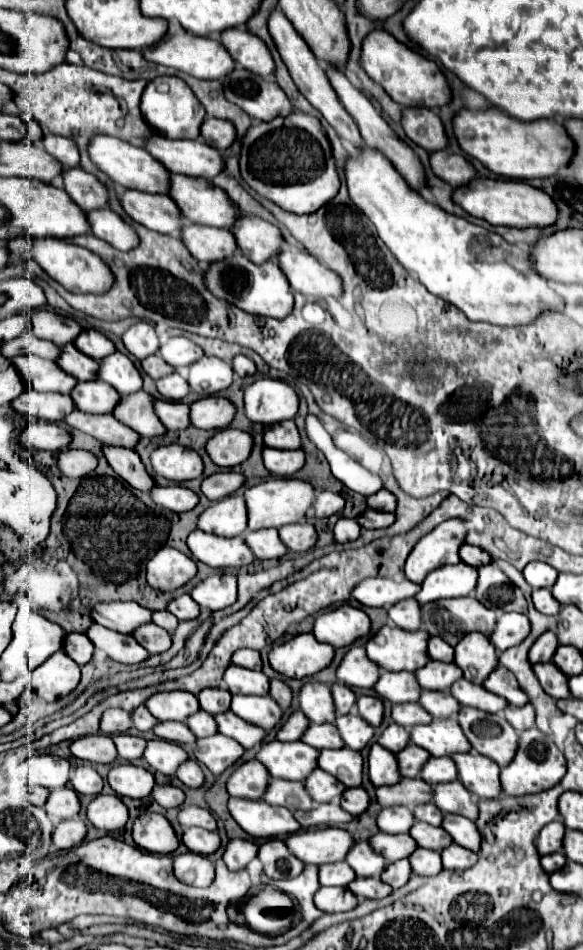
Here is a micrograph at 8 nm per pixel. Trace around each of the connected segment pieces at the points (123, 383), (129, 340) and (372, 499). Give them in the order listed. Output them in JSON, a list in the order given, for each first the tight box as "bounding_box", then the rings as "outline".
[{"bounding_box":[98,352,142,394],"outline":[[[112,352],[106,358],[102,358],[98,364],[100,364],[98,378],[114,386],[118,394],[132,394],[142,388],[140,372],[122,352]]]},{"bounding_box":[122,322,158,360],"outline":[[[136,322],[132,324],[124,334],[122,342],[130,354],[134,354],[138,360],[158,352],[158,336],[154,332],[154,326],[148,322]]]},{"bounding_box":[366,490,396,512],"outline":[[[378,490],[374,496],[366,496],[366,504],[374,510],[384,510],[384,512],[394,512],[396,508],[396,498],[388,490]]]}]

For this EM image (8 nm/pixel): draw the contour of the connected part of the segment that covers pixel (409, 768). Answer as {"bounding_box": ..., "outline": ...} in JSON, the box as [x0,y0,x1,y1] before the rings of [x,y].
{"bounding_box":[396,744,430,778],"outline":[[[408,744],[404,750],[400,750],[400,752],[396,754],[396,758],[398,758],[400,776],[414,778],[414,776],[418,776],[420,768],[422,768],[424,762],[430,758],[430,754],[426,754],[426,750],[422,750],[422,748],[416,746],[416,744]]]}

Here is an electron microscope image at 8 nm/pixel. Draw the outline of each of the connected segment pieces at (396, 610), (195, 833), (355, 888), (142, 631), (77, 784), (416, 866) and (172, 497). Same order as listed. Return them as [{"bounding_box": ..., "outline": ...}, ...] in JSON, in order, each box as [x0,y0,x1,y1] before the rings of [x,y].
[{"bounding_box":[388,598,422,630],"outline":[[[408,598],[408,600],[394,604],[388,610],[388,618],[390,618],[390,622],[394,622],[402,630],[420,630],[420,626],[422,626],[420,604],[414,598]]]},{"bounding_box":[180,828,220,856],"outline":[[[184,828],[182,830],[182,838],[180,842],[190,850],[190,852],[196,852],[196,854],[202,854],[202,856],[208,856],[212,852],[218,850],[220,846],[220,836],[218,832],[214,830],[202,830],[202,828]]]},{"bounding_box":[348,878,392,898],"outline":[[[356,878],[354,882],[350,882],[348,890],[358,898],[384,898],[392,892],[392,888],[386,886],[380,878]]]},{"bounding_box":[134,624,172,654],"outline":[[[146,624],[146,626],[138,626],[138,630],[134,630],[134,640],[140,642],[142,648],[146,648],[150,654],[160,654],[166,652],[172,644],[170,634],[166,630],[162,630],[160,626],[154,624]]]},{"bounding_box":[70,766,104,796],"outline":[[[78,766],[72,776],[70,776],[70,782],[74,786],[74,790],[78,794],[84,794],[84,796],[98,796],[104,782],[100,778],[100,774],[92,768],[92,766]]]},{"bounding_box":[408,848,442,876],"outline":[[[418,848],[418,850],[414,850],[414,854],[410,854],[408,860],[410,860],[412,872],[420,874],[420,876],[434,876],[442,870],[440,852],[434,852],[434,850]]]},{"bounding_box":[148,486,198,512],"outline":[[[154,486],[148,494],[152,502],[174,512],[186,512],[198,504],[198,496],[192,490],[182,488],[182,486],[168,486],[168,488]]]}]

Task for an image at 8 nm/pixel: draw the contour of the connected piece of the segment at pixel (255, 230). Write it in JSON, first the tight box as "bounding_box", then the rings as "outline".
{"bounding_box":[230,214,282,264],"outline":[[[240,214],[230,232],[236,238],[238,250],[256,264],[262,264],[280,252],[282,244],[280,230],[258,216]]]}

